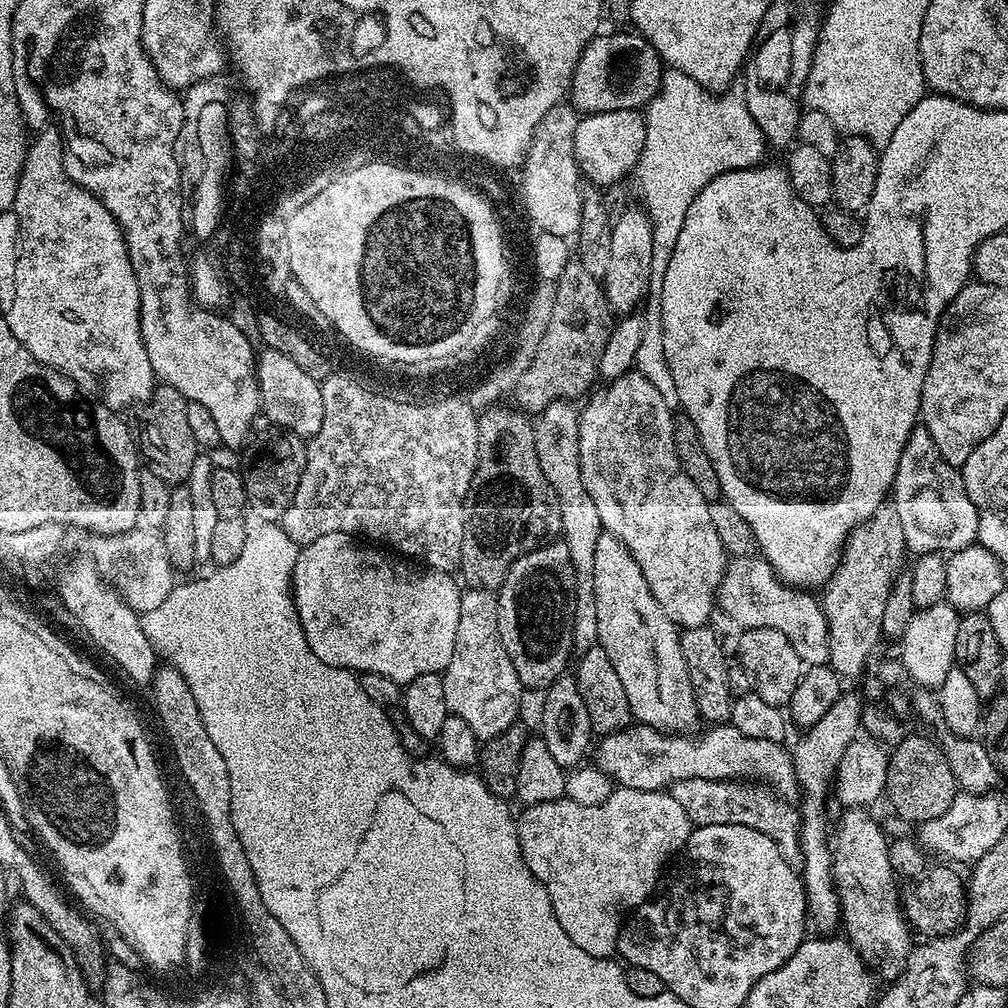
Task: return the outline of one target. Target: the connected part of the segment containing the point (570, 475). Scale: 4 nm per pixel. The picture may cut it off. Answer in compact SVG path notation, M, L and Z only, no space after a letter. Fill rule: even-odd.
M557 402L535 417L535 446L538 466L546 478L554 504L560 507L560 532L570 550L570 559L585 565L593 560L598 538L602 535L598 506L586 494L580 474L580 423L577 409L568 402Z

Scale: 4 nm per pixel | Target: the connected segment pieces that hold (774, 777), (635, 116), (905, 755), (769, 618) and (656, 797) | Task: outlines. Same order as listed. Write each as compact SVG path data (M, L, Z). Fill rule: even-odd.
M712 726L705 736L692 736L688 744L688 762L684 764L684 778L710 778L711 780L740 780L751 778L770 785L777 796L792 802L797 799L796 775L791 751L783 743L746 738L731 726Z
M632 108L618 111L589 113L576 124L574 150L581 175L598 188L610 186L635 169L635 164L645 144L645 122L643 115Z
M908 734L891 749L884 792L886 800L888 798L893 810L902 819L919 826L930 818L946 814L950 802L954 802L958 795L958 785L939 743L935 739L927 740L924 736Z
M746 556L727 561L722 584L725 589L728 587L728 596L719 597L718 608L737 624L737 629L773 628L790 638L790 646L798 650L798 658L805 665L828 664L828 623L821 601L817 597L815 600L811 591L797 590L785 584L767 560Z
M617 787L610 794L610 798L606 798L606 802L602 802L602 806L582 806L573 800L561 798L559 800L551 800L550 802L542 802L541 804L527 805L523 811L524 813L519 813L518 816L516 833L520 839L520 849L522 850L522 858L526 862L526 866L544 884L544 889L548 892L554 914L558 918L562 930L566 930L570 942L574 942L574 946L580 947L581 950L586 950L586 954L601 958L611 957L616 952L616 939L620 933L620 925L625 923L629 913L639 908L641 904L645 903L657 891L658 881L665 871L665 869L663 870L664 863L672 855L673 859L683 849L684 843L688 840L688 836L692 833L694 827L686 814L686 810L682 810L682 806L678 806L678 802L674 802L672 793L668 790L647 792L646 790Z

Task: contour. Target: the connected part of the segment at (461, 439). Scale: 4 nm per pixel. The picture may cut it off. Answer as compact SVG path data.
M334 375L324 379L320 389L324 403L322 430L318 430L318 434L307 441L308 453L302 456L300 480L295 481L296 489L292 495L292 501L284 512L282 527L286 534L297 545L303 546L322 538L322 534L345 532L350 537L363 538L368 542L381 540L385 544L383 545L385 549L393 548L396 554L403 554L405 557L417 556L418 559L425 560L428 563L425 565L432 570L452 570L452 567L457 567L460 564L460 548L463 546L464 504L460 498L464 495L468 484L467 475L472 468L473 440L476 439L476 427L465 403L461 403L460 400L448 400L448 404L436 404L436 408L408 408L408 404L392 404L392 400L380 400L380 396L368 396L368 392L360 392L356 384L348 384L348 380L338 380Z

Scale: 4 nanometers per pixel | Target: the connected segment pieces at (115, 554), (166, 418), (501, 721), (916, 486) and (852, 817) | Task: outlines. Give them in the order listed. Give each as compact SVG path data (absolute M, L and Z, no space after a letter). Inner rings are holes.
M137 526L120 536L96 536L92 542L92 559L104 580L120 593L121 599L137 614L154 609L154 606L164 602L168 595L172 593L174 569L170 558L167 557L161 537L155 531Z
M160 384L152 397L131 413L132 420L130 416L130 427L136 442L139 463L146 470L150 470L150 474L162 478L162 482L169 486L187 485L190 470L194 470L198 455L186 414L186 406L189 403L183 394L174 390L174 386Z
M472 586L472 589L461 591L460 609L458 610L458 634L454 638L454 654L444 667L444 690L446 706L451 715L462 718L481 741L492 739L517 723L517 695L522 690L514 662L502 646L502 634L498 634L498 606L495 595L489 589Z
M922 424L913 428L902 450L890 500L902 526L905 549L911 555L953 552L977 541L977 508L966 494L964 477L955 465L942 458Z
M849 807L841 818L840 825L834 828L834 843L832 844L832 873L836 879L836 893L840 895L840 919L846 939L859 952L866 962L877 960L880 972L892 982L900 975L909 953L914 947L913 933L905 917L902 907L901 889L896 889L897 876L892 873L892 859L888 853L889 837L884 837L880 824L871 816L867 807Z

